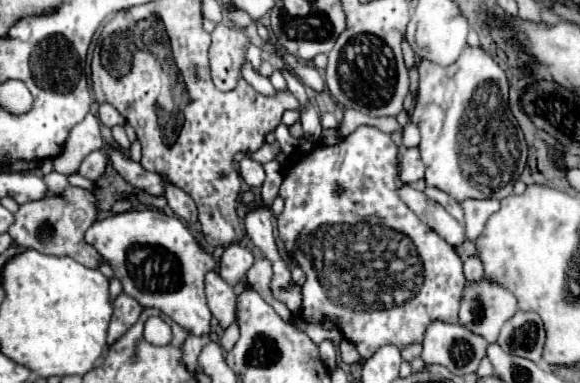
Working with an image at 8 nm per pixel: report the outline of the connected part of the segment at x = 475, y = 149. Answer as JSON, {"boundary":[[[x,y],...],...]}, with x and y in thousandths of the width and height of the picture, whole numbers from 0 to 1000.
{"boundary":[[[802,123],[791,159],[778,175],[757,175],[736,159],[722,164],[722,243],[709,316],[726,342],[722,394],[736,436],[736,483],[774,504],[791,530],[802,520],[871,520],[881,509],[888,467],[905,441],[909,373],[891,311],[874,279],[874,238],[871,185],[829,123]]]}

